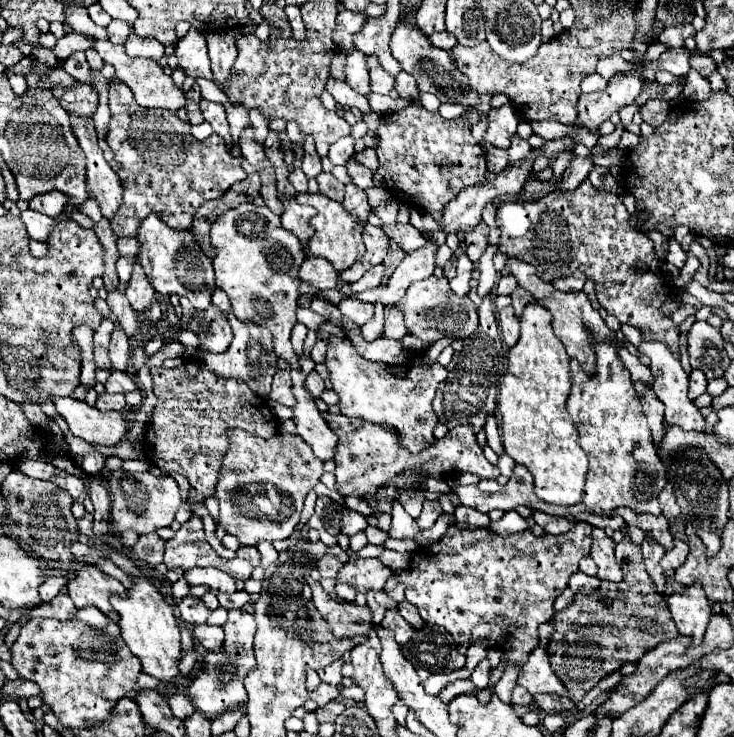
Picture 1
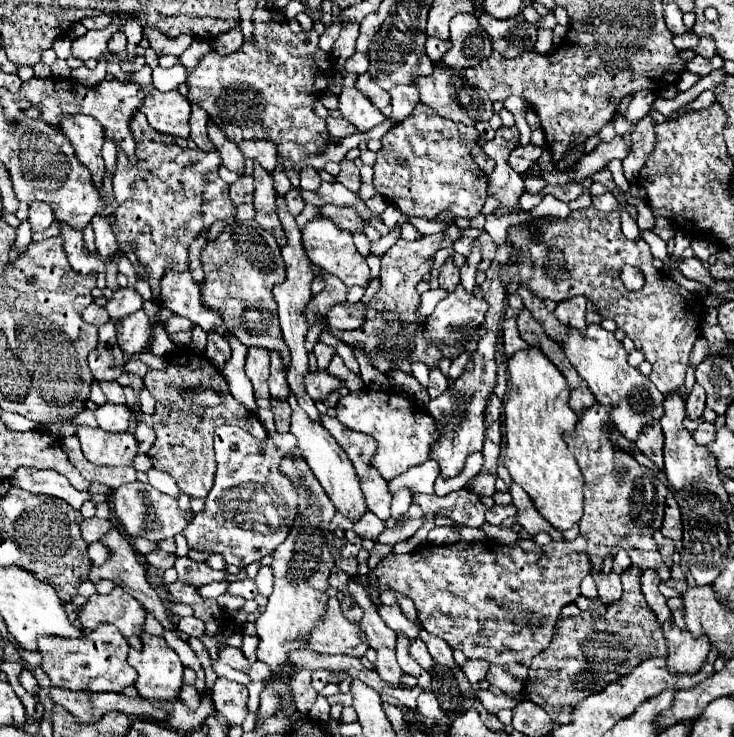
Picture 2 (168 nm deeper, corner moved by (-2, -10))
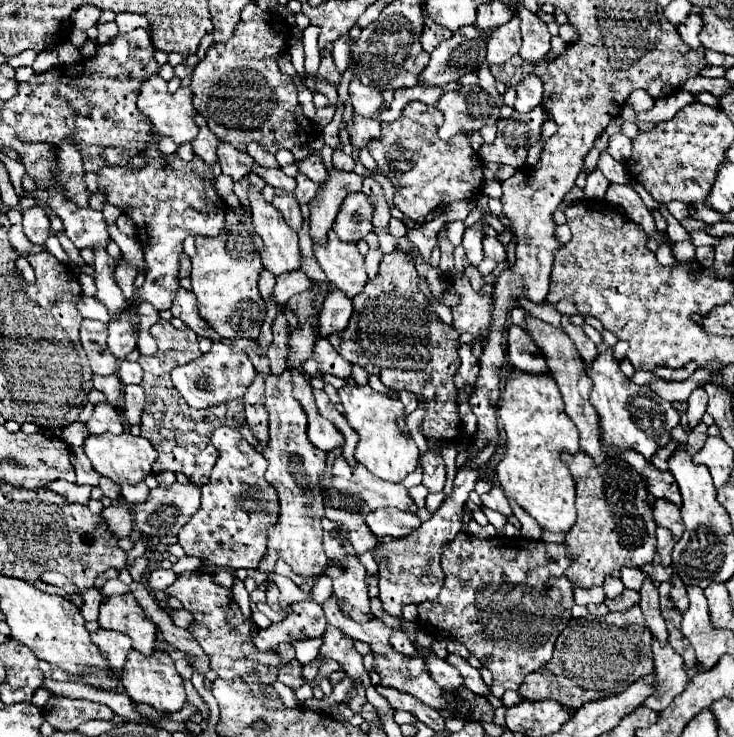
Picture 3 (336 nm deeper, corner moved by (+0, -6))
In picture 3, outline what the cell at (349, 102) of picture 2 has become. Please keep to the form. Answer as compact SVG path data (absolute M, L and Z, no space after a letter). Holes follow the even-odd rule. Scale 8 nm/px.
M353 114L353 118L347 122L347 132L351 136L351 144L361 148L365 142L379 138L381 120L377 118L363 118L359 114Z

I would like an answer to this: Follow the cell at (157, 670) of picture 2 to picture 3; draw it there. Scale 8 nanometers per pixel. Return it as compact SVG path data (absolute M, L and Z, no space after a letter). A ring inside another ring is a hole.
M153 650L151 656L129 656L127 668L121 674L121 684L133 702L151 704L159 712L177 712L185 704L185 688L173 660L163 650Z

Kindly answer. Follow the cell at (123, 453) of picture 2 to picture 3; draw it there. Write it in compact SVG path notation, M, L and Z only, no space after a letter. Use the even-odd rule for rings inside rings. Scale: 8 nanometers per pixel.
M123 432L119 436L113 436L113 434L89 436L83 444L83 450L99 474L111 478L113 482L123 480L129 484L139 484L147 474L151 474L151 464L155 462L155 456L157 456L155 448L147 438L133 436L131 432Z

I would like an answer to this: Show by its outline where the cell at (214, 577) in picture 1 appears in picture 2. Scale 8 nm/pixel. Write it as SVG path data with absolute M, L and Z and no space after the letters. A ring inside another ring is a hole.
M251 578L231 582L229 588L227 588L227 592L233 594L233 596L243 596L245 600L253 600L259 594L257 592L257 586L255 586L255 580L251 580Z

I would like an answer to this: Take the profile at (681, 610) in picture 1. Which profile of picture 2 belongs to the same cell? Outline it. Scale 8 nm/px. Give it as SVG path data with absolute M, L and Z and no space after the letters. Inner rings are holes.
M669 620L661 626L669 654L667 670L679 674L695 674L703 666L709 654L709 642L705 638L693 638L687 630L679 630Z

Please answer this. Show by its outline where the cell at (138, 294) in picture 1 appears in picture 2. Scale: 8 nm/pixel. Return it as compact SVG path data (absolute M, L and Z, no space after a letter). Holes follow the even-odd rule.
M143 310L123 316L117 324L117 342L125 354L143 352L151 340L151 324Z

